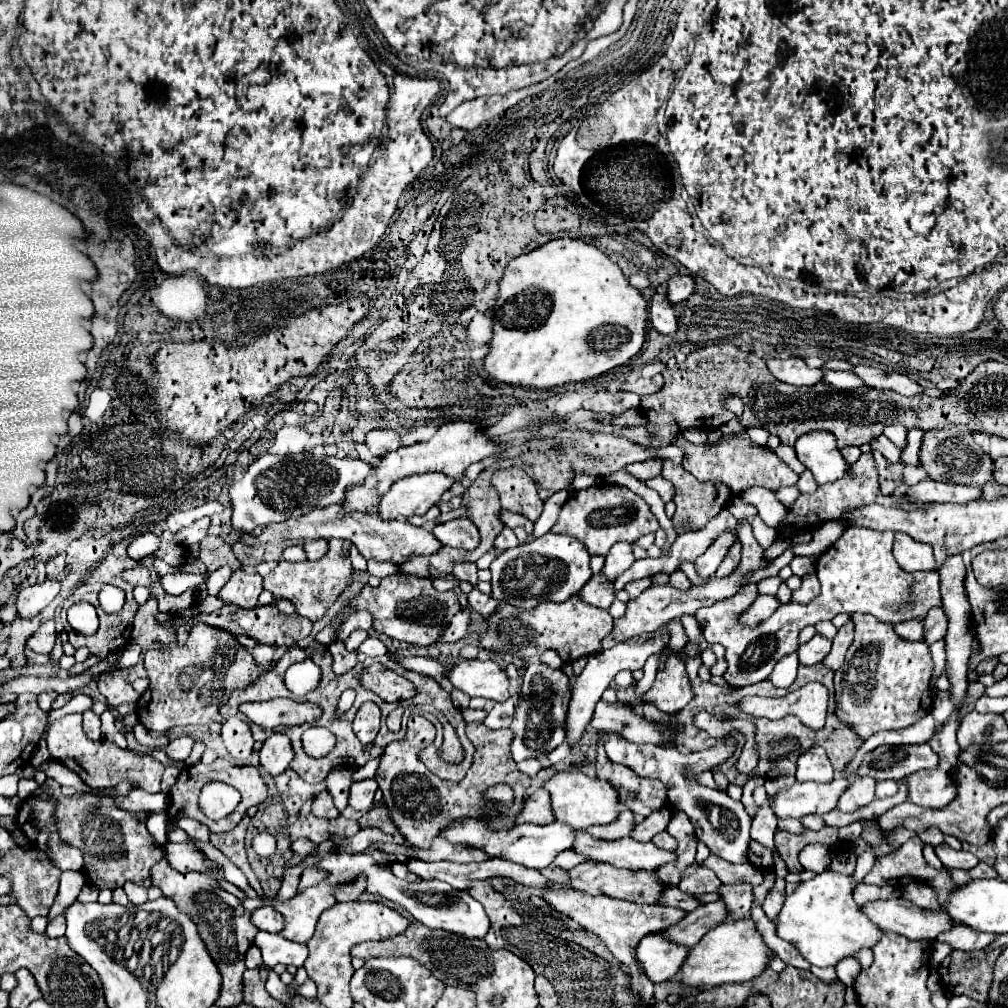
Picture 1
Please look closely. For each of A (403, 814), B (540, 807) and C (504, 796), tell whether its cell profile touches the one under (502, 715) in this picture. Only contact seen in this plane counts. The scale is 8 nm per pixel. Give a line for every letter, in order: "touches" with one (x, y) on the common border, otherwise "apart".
A: touches (494, 728)
B: apart
C: apart

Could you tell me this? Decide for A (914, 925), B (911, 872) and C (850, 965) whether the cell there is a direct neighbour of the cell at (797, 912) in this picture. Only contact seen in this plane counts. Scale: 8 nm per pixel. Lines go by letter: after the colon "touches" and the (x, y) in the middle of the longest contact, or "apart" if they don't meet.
A: touches (869, 919)
B: touches (869, 870)
C: touches (842, 958)

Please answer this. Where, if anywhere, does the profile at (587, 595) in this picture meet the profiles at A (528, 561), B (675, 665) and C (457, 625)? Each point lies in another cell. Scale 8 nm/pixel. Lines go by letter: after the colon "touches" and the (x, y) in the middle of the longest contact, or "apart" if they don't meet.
A: touches (585, 584)
B: apart
C: apart

